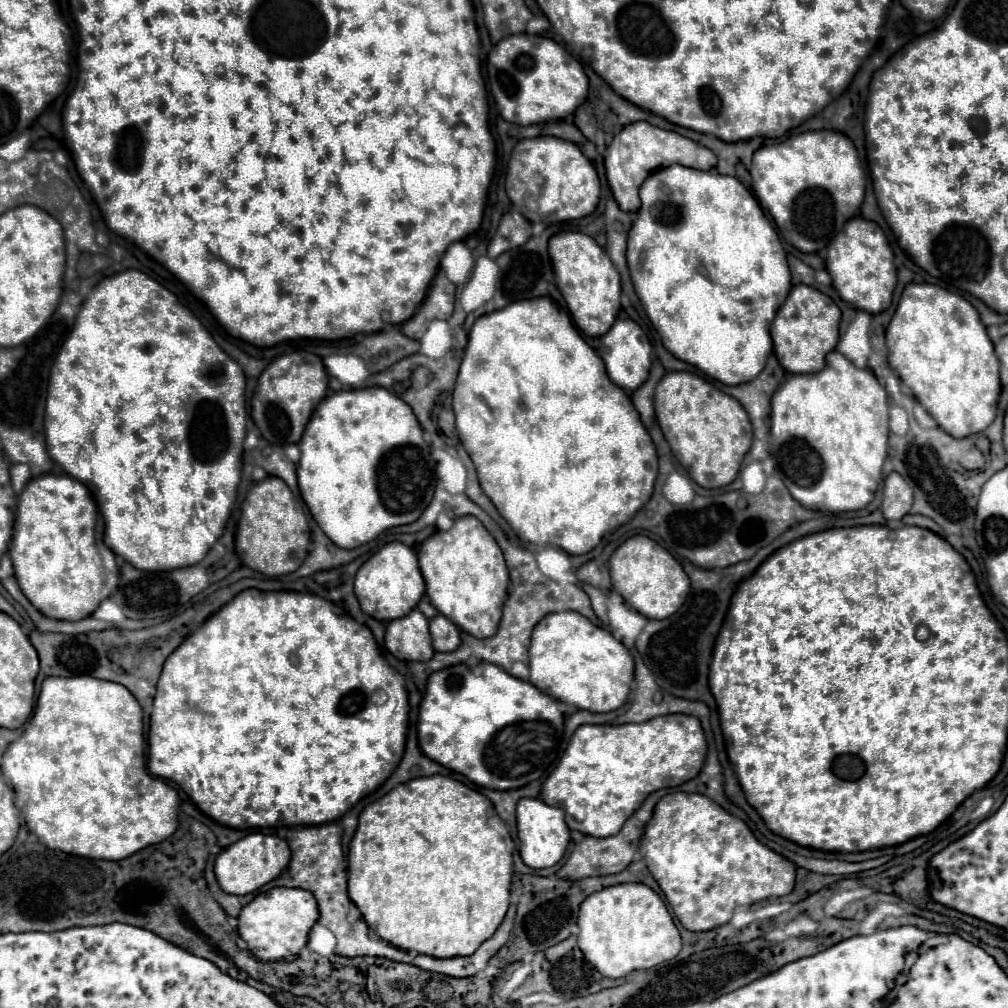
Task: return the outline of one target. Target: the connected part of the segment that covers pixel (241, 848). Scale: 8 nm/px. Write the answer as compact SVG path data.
M252 832L244 836L242 840L230 844L218 854L214 862L214 874L224 892L244 896L244 894L256 892L260 886L274 880L288 866L288 862L290 862L290 848L286 840L278 836L266 836L260 832Z

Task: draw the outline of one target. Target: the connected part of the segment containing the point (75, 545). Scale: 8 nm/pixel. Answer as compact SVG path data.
M44 474L32 478L26 484L22 494L18 496L14 538L8 552L14 564L18 586L22 586L26 598L36 606L36 610L54 620L88 618L100 606L100 602L106 600L118 586L120 572L116 566L114 552L104 544L104 520L98 512L98 506L90 490L86 490L82 482L66 474Z

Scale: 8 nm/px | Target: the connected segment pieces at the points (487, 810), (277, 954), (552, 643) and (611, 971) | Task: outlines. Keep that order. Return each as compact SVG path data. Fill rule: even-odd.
M450 776L414 778L372 802L360 814L348 850L348 896L362 912L370 930L400 950L434 958L470 956L496 932L506 916L514 850L506 824L484 794Z
M274 888L268 894L258 894L238 916L238 934L248 944L248 950L264 962L280 962L300 954L308 942L310 928L318 920L316 898L302 888Z
M552 612L532 632L530 682L556 700L580 710L612 712L626 702L632 678L634 660L628 648L578 612Z
M618 884L618 886L610 886L606 890L590 894L590 898L586 898L580 906L578 926L580 926L578 946L584 952L584 958L606 978L624 978L626 974L634 970L652 968L656 964L662 964L678 956L682 948L680 932L666 904L660 900L660 896L652 888L644 884Z

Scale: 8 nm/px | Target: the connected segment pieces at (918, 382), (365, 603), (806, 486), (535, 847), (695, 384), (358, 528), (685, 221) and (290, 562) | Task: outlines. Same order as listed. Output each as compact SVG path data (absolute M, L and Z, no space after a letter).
M908 284L900 296L898 308L886 330L888 362L910 386L914 398L928 410L928 414L954 438L964 438L986 430L996 416L996 402L1000 396L998 358L994 344L980 322L976 308L960 294L948 292L936 284Z
M402 542L386 544L360 566L354 580L354 592L362 612L380 622L406 616L410 610L416 608L418 600L424 594L424 578L418 568L416 552Z
M832 350L826 366L814 374L790 374L771 398L770 446L778 460L782 482L804 508L822 512L854 512L874 500L888 452L888 396L870 368L856 368Z
M522 798L518 802L518 838L520 838L520 856L530 868L550 868L566 852L570 842L570 830L564 822L564 810L558 806L548 806L540 798Z
M668 372L656 386L654 410L656 410L658 424L664 432L664 438L668 440L674 456L678 458L682 468L688 472L688 476L696 484L704 488L720 488L730 484L736 478L740 464L744 460L744 454L752 446L752 426L746 410L736 398L724 394L710 380L702 376L696 376L690 372Z
M386 388L338 390L314 410L300 446L298 484L306 506L324 534L340 548L358 548L380 532L418 520L434 494L434 458L412 408Z
M672 164L668 168L662 168L658 172L654 172L640 188L640 200L642 206L638 210L638 218L632 224L630 236L628 236L628 268L630 268L630 276L636 288L636 294L652 322L652 326L658 330L662 344L680 360L696 366L698 370L702 370L704 374L708 374L714 380L720 380L724 384L736 386L736 384L744 384L754 380L764 364L766 358L772 352L772 338L770 338L770 324L774 320L774 314L778 310L778 306L782 306L782 302L786 300L792 282L790 282L790 270L788 270L788 262L786 262L786 252L780 244L780 238L774 230L774 226L770 224L770 220L764 216L758 200L752 196L752 192L734 176L722 176L716 172L702 172L702 170L694 170L694 168L686 168L680 164Z
M268 476L258 482L241 504L240 522L236 532L236 554L248 568L266 574L282 576L294 572L308 554L310 528L302 506L292 496L286 482Z

